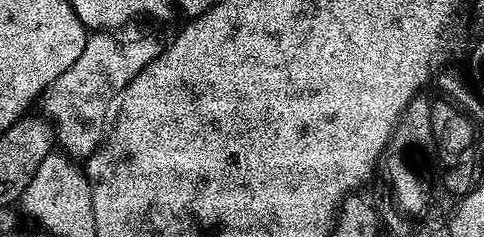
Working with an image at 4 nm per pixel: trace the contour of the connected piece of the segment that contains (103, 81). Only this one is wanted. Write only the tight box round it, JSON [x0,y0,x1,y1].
[40,25,164,161]

